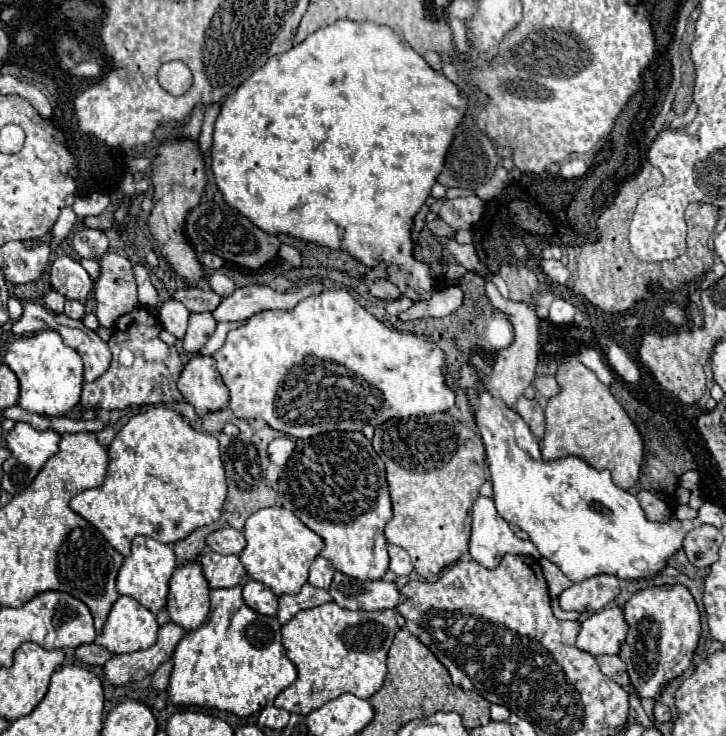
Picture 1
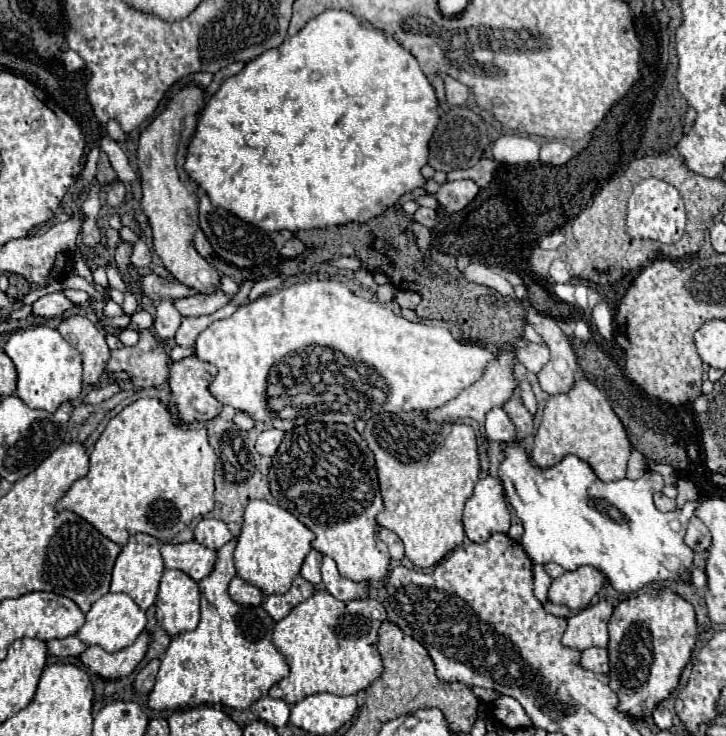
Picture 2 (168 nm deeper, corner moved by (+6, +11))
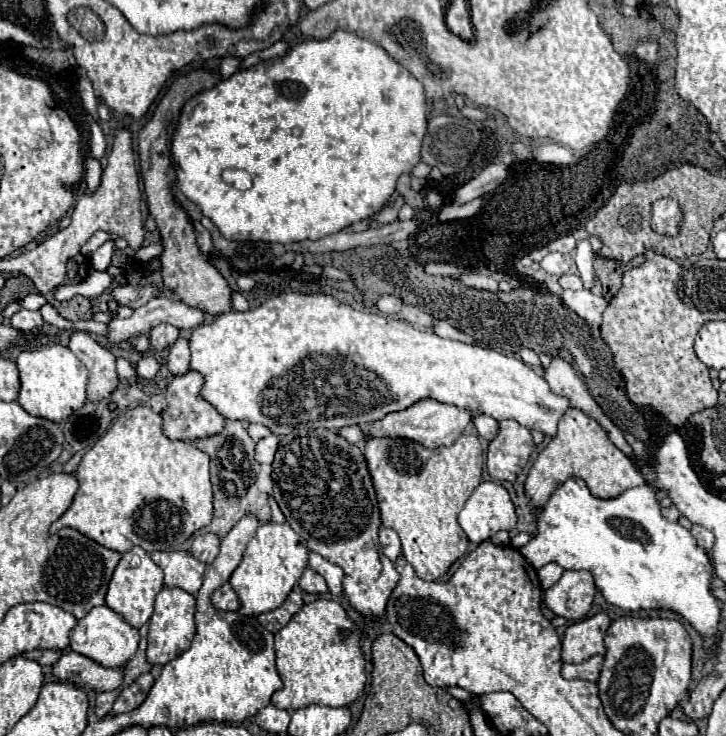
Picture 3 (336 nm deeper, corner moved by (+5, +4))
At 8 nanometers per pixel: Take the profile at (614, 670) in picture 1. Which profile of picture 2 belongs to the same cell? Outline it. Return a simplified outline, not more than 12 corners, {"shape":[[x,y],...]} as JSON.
{"shape":[[588,648],[582,652],[582,668],[610,672],[608,650]]}

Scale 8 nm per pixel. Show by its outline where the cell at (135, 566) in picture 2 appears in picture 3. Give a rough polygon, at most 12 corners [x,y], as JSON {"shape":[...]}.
{"shape":[[141,547],[123,555],[105,605],[139,629],[163,589]]}

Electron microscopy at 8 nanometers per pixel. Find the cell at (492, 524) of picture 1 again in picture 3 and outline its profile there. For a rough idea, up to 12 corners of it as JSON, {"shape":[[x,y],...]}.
{"shape":[[483,481],[459,513],[473,543],[517,515],[507,489]]}

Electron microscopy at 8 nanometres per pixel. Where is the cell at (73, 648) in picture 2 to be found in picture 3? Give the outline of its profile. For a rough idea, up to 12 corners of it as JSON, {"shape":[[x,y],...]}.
{"shape":[[27,651],[25,657],[41,667],[53,665],[61,657],[59,651]]}

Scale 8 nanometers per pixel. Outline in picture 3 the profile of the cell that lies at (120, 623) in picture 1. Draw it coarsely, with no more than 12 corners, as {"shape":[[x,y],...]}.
{"shape":[[107,605],[71,631],[71,649],[109,669],[135,655],[139,631]]}

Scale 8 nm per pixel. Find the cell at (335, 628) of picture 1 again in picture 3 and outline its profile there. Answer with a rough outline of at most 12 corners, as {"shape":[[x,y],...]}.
{"shape":[[333,599],[275,635],[289,713],[347,707],[365,687],[361,633]]}

